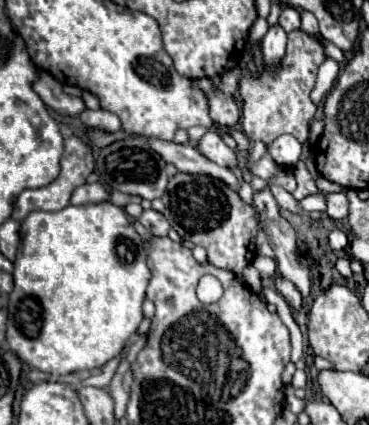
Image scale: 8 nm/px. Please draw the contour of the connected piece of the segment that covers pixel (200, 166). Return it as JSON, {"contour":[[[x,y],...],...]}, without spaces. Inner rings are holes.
{"contour":[[[154,138],[154,140],[150,140],[150,146],[166,162],[174,164],[178,168],[178,172],[184,172],[184,174],[206,174],[206,176],[212,176],[212,178],[224,182],[234,192],[240,190],[240,180],[230,170],[224,170],[224,168],[216,166],[214,162],[208,162],[208,158],[204,158],[198,152],[198,148],[194,148],[190,144],[174,144],[174,142],[164,142],[164,140]]]}

